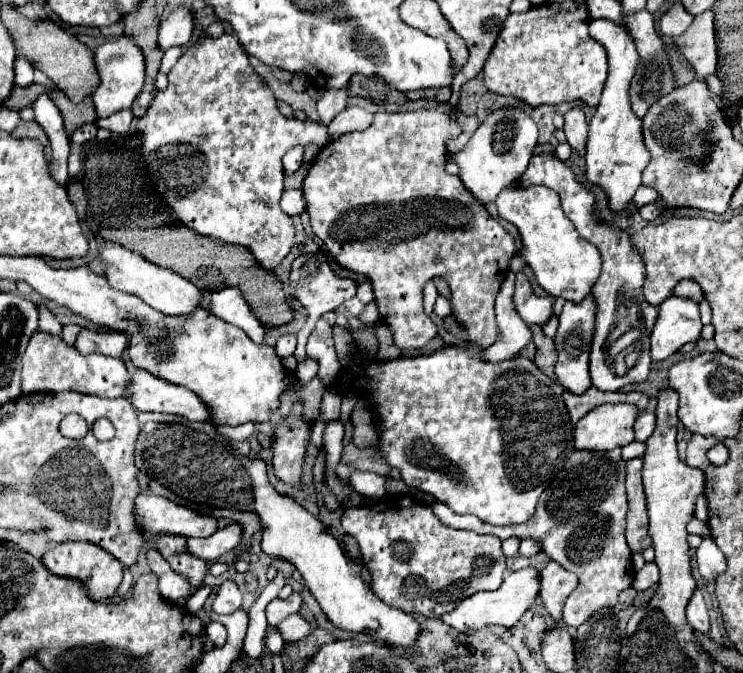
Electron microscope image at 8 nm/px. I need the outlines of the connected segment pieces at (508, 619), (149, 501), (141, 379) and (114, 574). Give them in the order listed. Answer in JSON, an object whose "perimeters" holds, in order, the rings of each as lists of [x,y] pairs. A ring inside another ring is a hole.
{"perimeters":[[[[526,567],[520,571],[508,573],[496,591],[480,591],[480,593],[474,593],[472,597],[466,597],[452,613],[446,613],[442,621],[462,633],[472,633],[486,625],[512,627],[534,605],[538,595],[540,595],[540,573],[534,567]]],[[[140,493],[134,499],[136,513],[144,521],[146,535],[172,533],[184,537],[208,537],[218,529],[214,515],[192,511],[184,505],[176,505],[166,497]]],[[[142,369],[134,371],[126,391],[126,399],[138,411],[174,413],[188,421],[208,421],[208,409],[204,409],[204,403],[192,391],[152,377],[152,373]]],[[[80,541],[80,543],[60,543],[60,545],[54,545],[50,547],[44,557],[42,557],[42,563],[44,567],[54,573],[54,575],[60,575],[60,577],[74,577],[74,579],[80,579],[86,589],[88,589],[88,595],[96,601],[102,601],[102,599],[108,599],[116,593],[120,581],[122,581],[122,563],[110,555],[108,551],[104,551],[102,547],[98,545],[92,545],[88,541]]]]}

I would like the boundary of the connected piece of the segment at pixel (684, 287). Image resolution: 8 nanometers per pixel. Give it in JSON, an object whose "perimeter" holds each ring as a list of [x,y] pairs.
{"perimeter":[[[692,279],[680,281],[680,283],[672,289],[672,295],[678,295],[678,297],[690,297],[690,299],[694,299],[694,301],[698,301],[698,303],[700,303],[700,299],[704,297],[700,285],[698,285],[696,281],[692,281]]]}

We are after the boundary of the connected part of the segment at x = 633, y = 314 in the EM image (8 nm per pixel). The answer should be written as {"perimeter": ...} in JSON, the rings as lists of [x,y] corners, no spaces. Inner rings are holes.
{"perimeter":[[[542,153],[530,159],[530,165],[522,173],[518,187],[544,185],[554,189],[560,195],[562,209],[566,217],[576,225],[580,237],[590,241],[602,255],[602,273],[592,289],[592,297],[596,303],[596,319],[594,319],[594,335],[590,347],[590,379],[592,385],[600,391],[618,391],[630,383],[646,381],[650,373],[650,333],[658,319],[658,307],[650,305],[642,295],[642,285],[646,277],[644,259],[634,249],[630,229],[616,229],[604,221],[600,221],[594,213],[594,193],[588,185],[580,183],[574,171],[556,157],[556,153]],[[624,327],[628,327],[628,345],[620,347],[618,339],[624,335]]]}

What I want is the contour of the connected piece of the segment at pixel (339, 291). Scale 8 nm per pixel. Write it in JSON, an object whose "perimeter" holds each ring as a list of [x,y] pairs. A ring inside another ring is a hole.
{"perimeter":[[[322,251],[320,253],[306,253],[306,255],[296,257],[294,263],[292,263],[290,295],[294,295],[308,309],[306,325],[298,333],[298,343],[306,343],[306,339],[312,333],[312,329],[314,329],[316,321],[320,319],[320,315],[324,315],[326,311],[334,311],[338,305],[342,305],[344,301],[348,301],[356,295],[356,283],[352,279],[338,277],[332,271],[332,267],[330,267],[330,263],[328,263],[328,259]]]}

